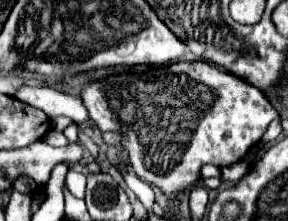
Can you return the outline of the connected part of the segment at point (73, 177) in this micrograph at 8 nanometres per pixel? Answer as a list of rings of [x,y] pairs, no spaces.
[[[69,170],[66,176],[66,186],[77,198],[84,198],[86,190],[86,176]]]

